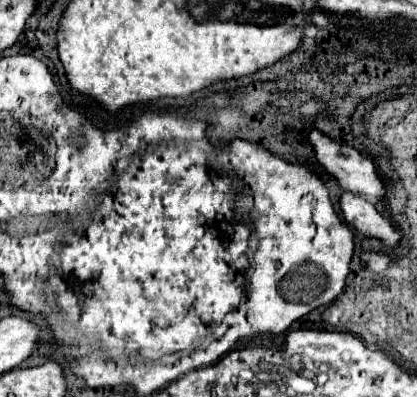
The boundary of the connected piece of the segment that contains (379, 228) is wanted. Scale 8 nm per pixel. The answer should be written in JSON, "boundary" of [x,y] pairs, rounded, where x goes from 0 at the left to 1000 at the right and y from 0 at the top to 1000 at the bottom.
{"boundary":[[[823,481],[813,496],[813,521],[818,521],[823,552],[856,582],[866,582],[885,597],[904,597],[933,622],[947,622],[957,612],[962,592],[947,582],[942,562],[933,552],[923,552],[899,526],[899,516],[885,511],[880,501],[871,501],[866,491]]]}

